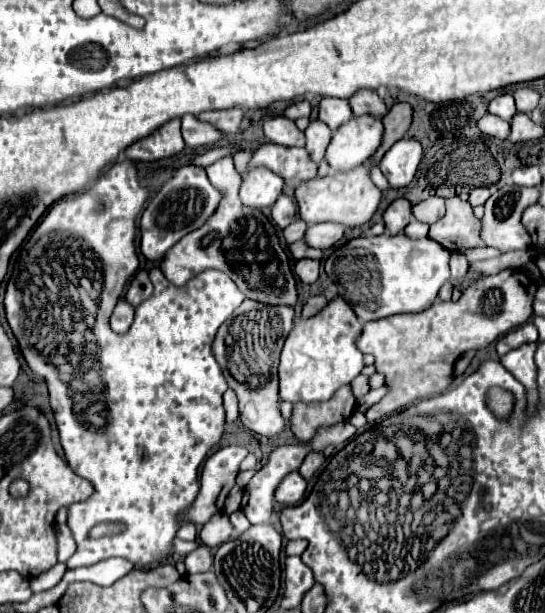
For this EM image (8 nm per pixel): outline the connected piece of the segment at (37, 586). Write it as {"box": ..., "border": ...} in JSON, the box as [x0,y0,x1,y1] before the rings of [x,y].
{"box":[29,564,67,592],"border":[[[55,564],[51,570],[47,570],[47,572],[39,574],[39,576],[35,576],[35,578],[31,578],[31,580],[29,580],[29,588],[31,588],[31,592],[43,592],[43,590],[53,588],[55,584],[61,582],[65,570],[67,570],[65,564]]]}

